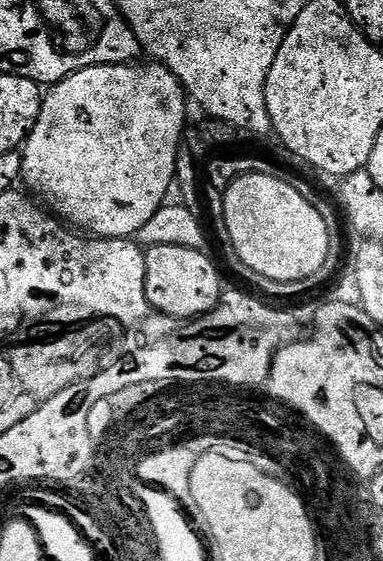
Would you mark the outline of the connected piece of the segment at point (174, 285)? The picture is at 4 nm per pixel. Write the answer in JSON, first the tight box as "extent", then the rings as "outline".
{"extent":[145,245,223,319],"outline":[[[179,245],[148,248],[145,251],[145,292],[149,304],[156,311],[176,319],[198,319],[199,316],[215,310],[223,294],[222,272],[218,264],[205,255],[204,250],[180,248]]]}

